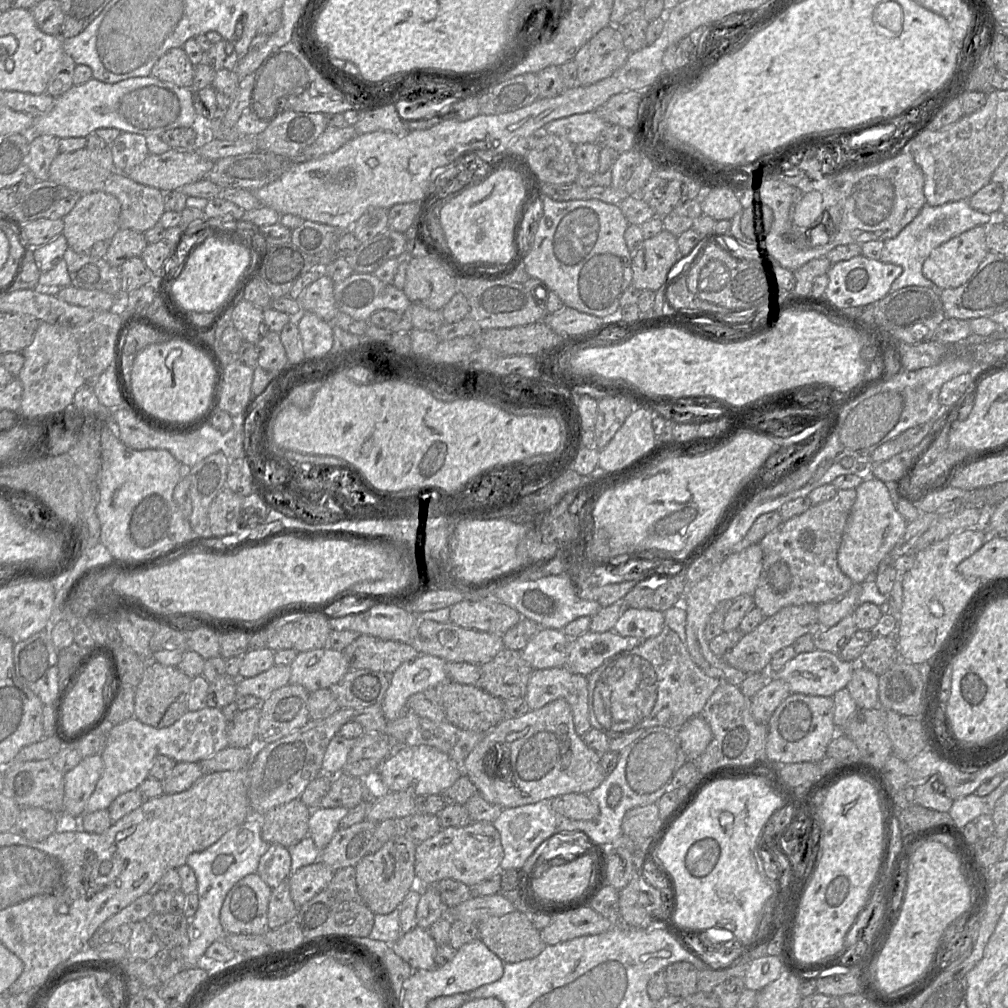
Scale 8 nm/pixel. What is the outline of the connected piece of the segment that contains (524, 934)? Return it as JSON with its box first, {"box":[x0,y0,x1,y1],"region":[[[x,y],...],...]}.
{"box":[478,910,547,963],"region":[[[515,910],[502,916],[491,916],[478,923],[479,938],[504,963],[515,963],[538,956],[547,946],[529,919],[528,913]]]}

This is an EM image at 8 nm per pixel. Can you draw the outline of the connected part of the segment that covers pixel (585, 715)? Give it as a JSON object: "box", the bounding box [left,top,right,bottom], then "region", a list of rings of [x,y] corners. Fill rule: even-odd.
{"box":[524,667,592,737],"region":[[[566,667],[533,670],[524,698],[530,710],[539,709],[559,698],[565,699],[572,709],[577,734],[583,737],[592,728],[587,676],[573,673]]]}

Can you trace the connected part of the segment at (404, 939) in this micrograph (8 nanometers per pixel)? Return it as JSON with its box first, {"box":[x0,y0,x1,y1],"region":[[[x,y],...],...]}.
{"box":[394,926,437,970],"region":[[[419,926],[402,934],[394,942],[394,952],[406,961],[414,970],[431,970],[436,968],[435,952],[437,943],[428,932]]]}

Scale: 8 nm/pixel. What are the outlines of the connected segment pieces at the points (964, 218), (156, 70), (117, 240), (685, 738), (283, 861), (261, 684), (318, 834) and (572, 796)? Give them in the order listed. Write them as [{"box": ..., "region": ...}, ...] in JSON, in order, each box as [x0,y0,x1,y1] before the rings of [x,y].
[{"box":[880,199,995,294],"region":[[[968,199],[948,202],[938,206],[925,204],[917,216],[906,225],[900,233],[884,241],[880,261],[902,267],[903,271],[892,283],[890,291],[896,291],[906,286],[921,286],[934,290],[939,294],[942,289],[922,273],[922,265],[930,253],[943,243],[976,226],[988,226],[995,220],[995,215],[985,214],[973,209]]]},{"box":[151,48,194,89],"region":[[[172,48],[155,63],[151,76],[178,87],[192,89],[194,66],[183,48]]]},{"box":[105,229,148,267],"region":[[[119,229],[110,240],[110,246],[105,259],[111,265],[120,267],[132,257],[141,257],[147,245],[148,242],[144,233],[131,229]]]},{"box":[678,714,712,761],"region":[[[701,714],[692,717],[680,727],[678,736],[689,761],[698,759],[712,740],[711,728]]]},{"box":[256,844,292,889],"region":[[[271,844],[260,858],[256,872],[272,889],[292,874],[289,849],[280,844]]]},{"box":[236,665,290,701],"region":[[[273,665],[254,677],[238,679],[236,697],[253,695],[263,701],[276,689],[289,684],[290,676],[290,665]]]},{"box":[309,808,349,850],"region":[[[321,808],[312,809],[309,819],[309,834],[316,847],[323,850],[339,829],[339,823],[349,812],[348,808]]]},{"box":[550,793,599,820],"region":[[[569,793],[550,800],[551,808],[560,815],[574,820],[593,820],[599,807],[587,794]]]}]

